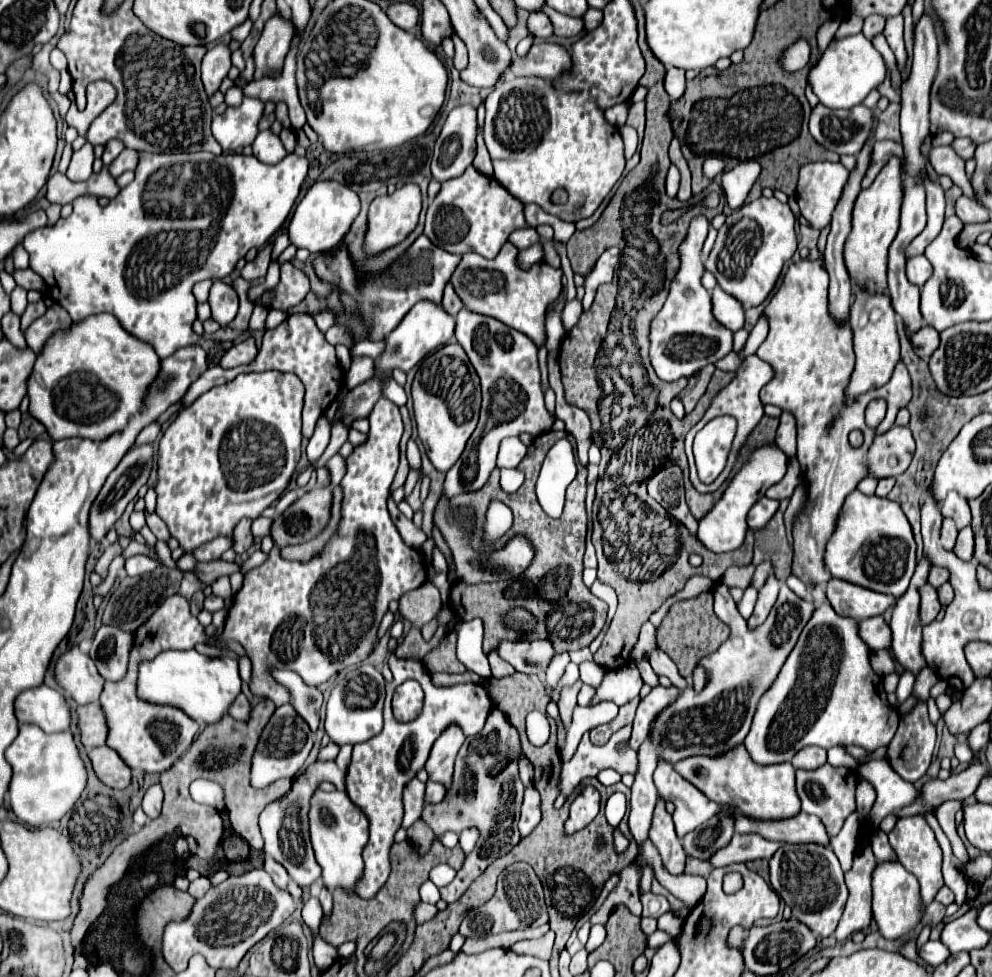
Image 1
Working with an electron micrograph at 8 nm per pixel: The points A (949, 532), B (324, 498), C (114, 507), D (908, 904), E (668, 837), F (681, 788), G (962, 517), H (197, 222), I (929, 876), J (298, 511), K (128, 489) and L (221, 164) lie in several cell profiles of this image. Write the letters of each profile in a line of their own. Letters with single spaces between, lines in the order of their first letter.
A
B J
C K
D
E
F
G
H L
I

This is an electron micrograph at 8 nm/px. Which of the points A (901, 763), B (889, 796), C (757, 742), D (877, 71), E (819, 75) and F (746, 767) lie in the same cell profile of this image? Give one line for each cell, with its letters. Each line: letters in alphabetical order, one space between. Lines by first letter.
A
B
C
D E
F

